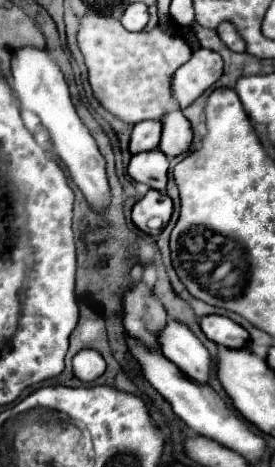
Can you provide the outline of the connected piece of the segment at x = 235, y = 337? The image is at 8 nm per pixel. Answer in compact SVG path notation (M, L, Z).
M204 315L200 317L200 329L216 345L224 345L224 347L248 347L250 345L248 331L236 321L232 321L230 317Z

